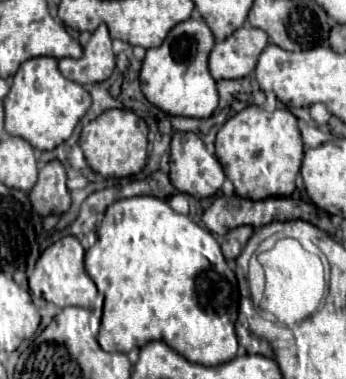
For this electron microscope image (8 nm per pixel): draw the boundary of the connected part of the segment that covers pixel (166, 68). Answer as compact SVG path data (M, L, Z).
M200 16L176 24L162 46L150 48L142 60L140 84L144 96L170 116L210 118L218 106L216 80L208 70L208 54L214 46L214 34Z

